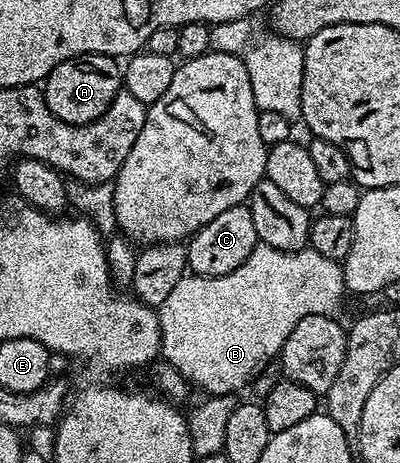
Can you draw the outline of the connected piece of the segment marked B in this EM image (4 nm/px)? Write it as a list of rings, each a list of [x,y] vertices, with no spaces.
[[[260,244],[253,248],[253,252],[249,252],[241,268],[233,268],[233,272],[225,276],[184,276],[177,288],[169,292],[165,304],[157,310],[161,324],[162,357],[166,365],[176,369],[192,387],[200,386],[204,395],[240,392],[239,390],[245,389],[274,358],[276,361],[282,355],[285,340],[289,340],[289,332],[297,328],[297,320],[312,314],[311,294],[338,298],[342,302],[345,298],[342,265],[310,248],[285,252]]]

